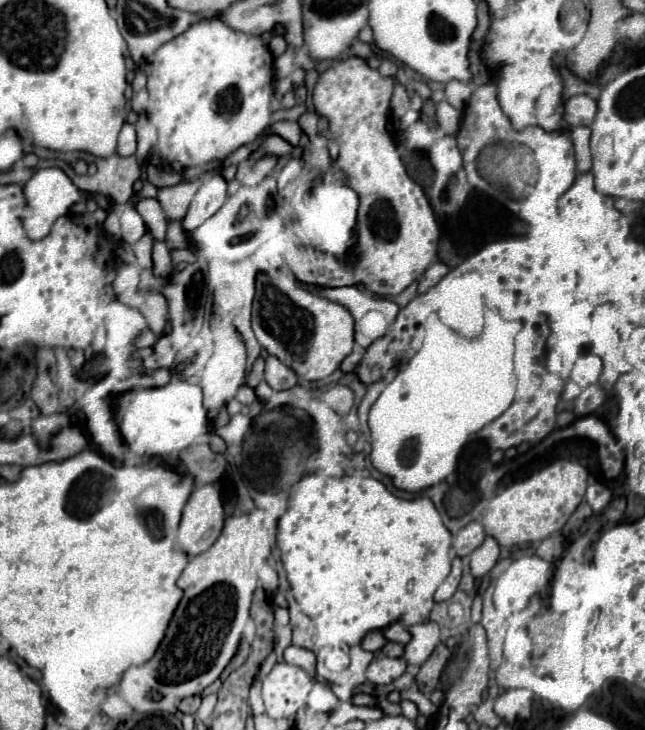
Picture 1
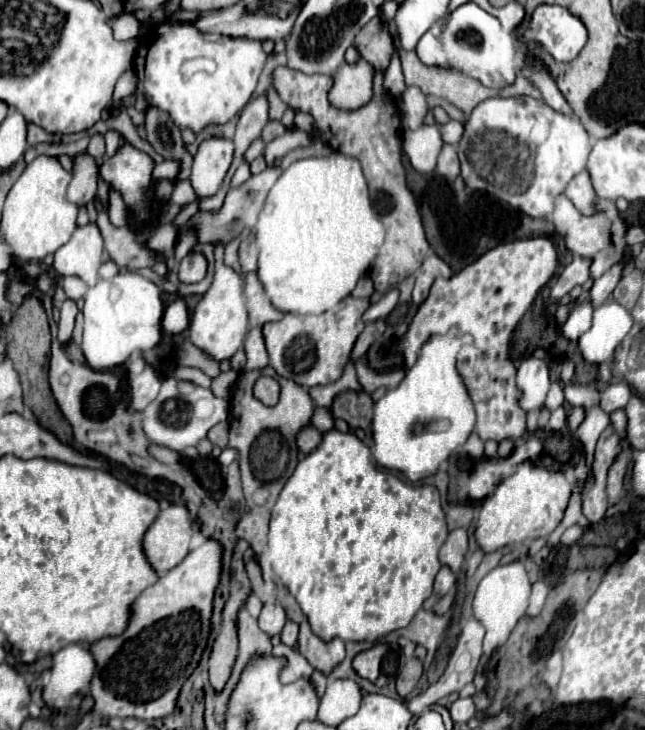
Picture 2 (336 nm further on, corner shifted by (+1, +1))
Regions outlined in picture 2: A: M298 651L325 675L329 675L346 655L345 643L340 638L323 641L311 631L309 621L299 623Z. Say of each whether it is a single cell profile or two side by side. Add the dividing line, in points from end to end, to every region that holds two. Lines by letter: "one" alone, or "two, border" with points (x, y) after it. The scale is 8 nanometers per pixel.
A: one

